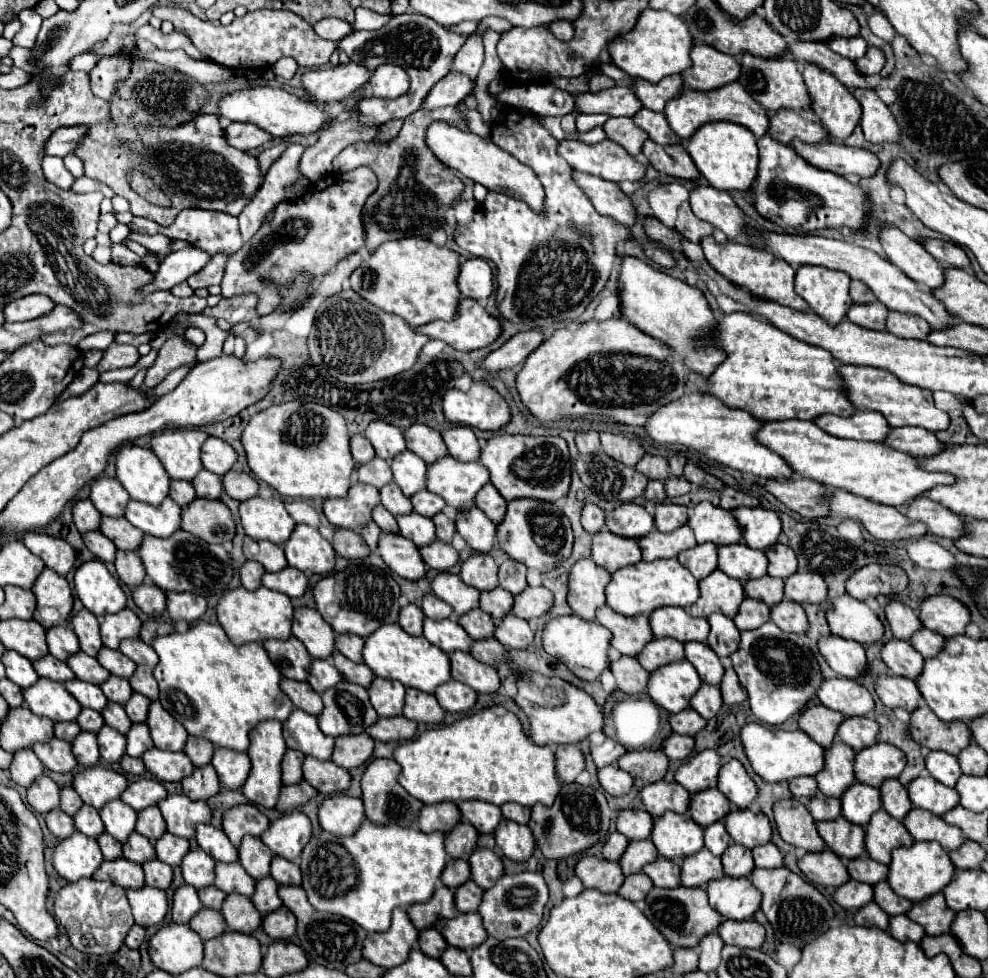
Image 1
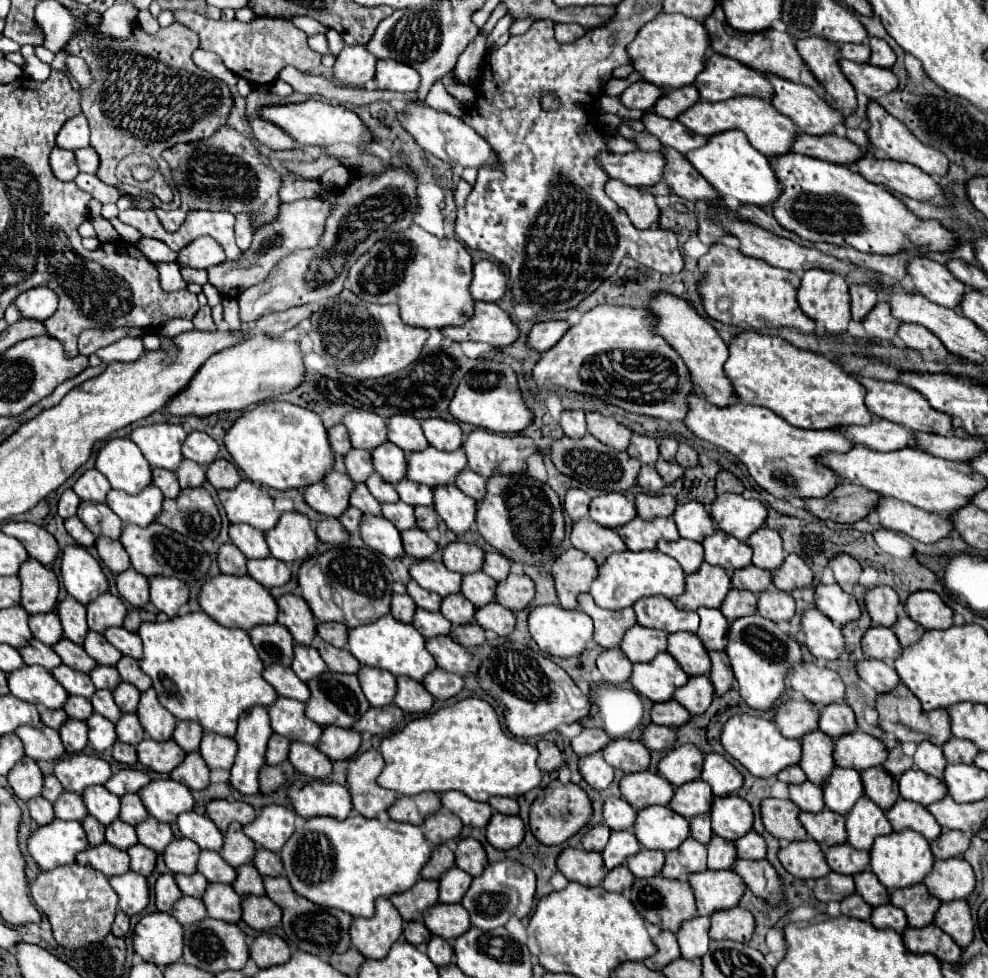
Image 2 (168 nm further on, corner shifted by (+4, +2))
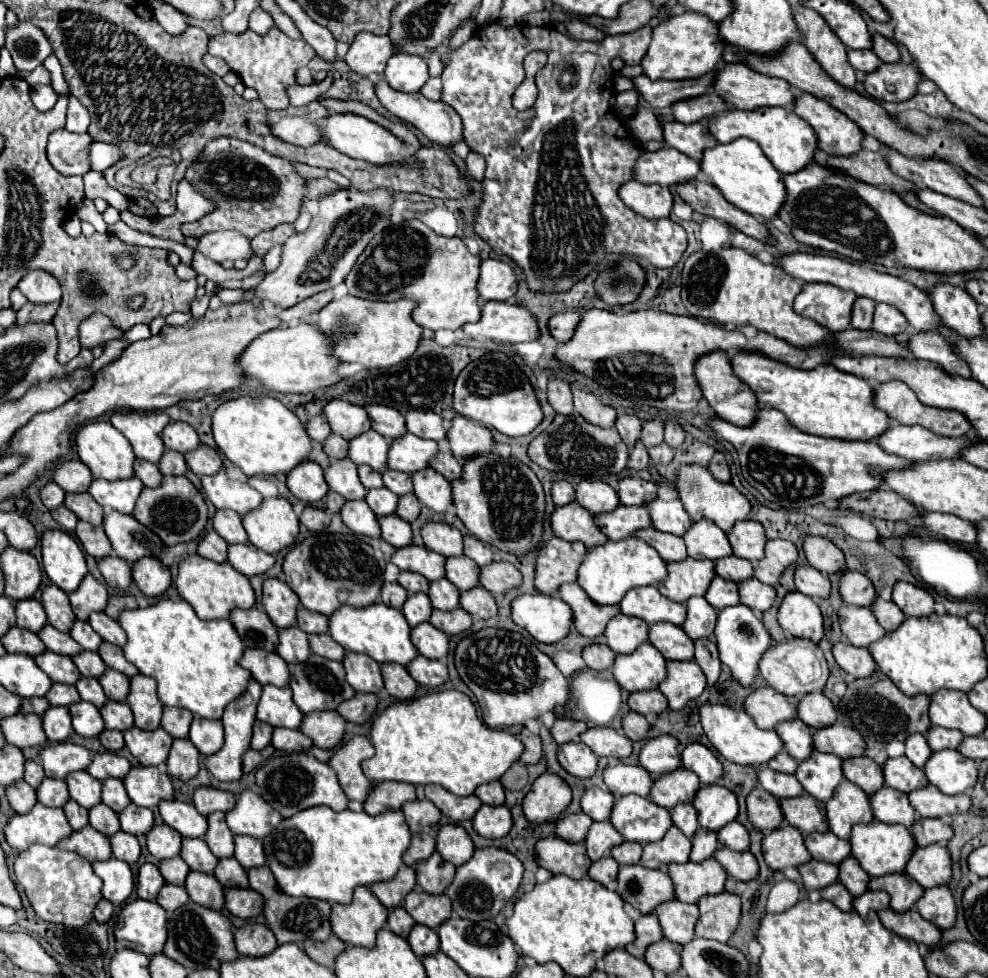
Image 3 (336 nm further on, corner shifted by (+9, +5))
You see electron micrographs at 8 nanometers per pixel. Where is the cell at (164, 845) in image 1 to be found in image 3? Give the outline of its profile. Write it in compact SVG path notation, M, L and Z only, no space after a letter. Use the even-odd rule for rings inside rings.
M134 803L128 805L118 817L120 817L122 831L126 831L130 835L146 835L154 827L154 813L146 807L138 807Z

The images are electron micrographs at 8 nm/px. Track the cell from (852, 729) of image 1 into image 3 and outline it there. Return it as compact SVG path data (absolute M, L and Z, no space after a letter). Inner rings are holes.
M808 693L798 703L798 717L812 729L830 727L836 723L836 709L822 693Z

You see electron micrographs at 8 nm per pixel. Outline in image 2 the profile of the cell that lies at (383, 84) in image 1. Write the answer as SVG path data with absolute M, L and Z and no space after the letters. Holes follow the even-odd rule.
M379 60L377 62L377 74L375 82L381 90L393 90L393 92L415 92L419 88L421 76L415 68L401 64L397 60Z

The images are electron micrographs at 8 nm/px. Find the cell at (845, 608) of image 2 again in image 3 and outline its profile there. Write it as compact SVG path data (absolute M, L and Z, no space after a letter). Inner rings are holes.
M798 565L796 567L796 575L794 575L794 581L796 581L796 589L812 599L830 599L830 593L832 593L832 583L826 575L822 575L820 571L816 571L814 567L802 567Z

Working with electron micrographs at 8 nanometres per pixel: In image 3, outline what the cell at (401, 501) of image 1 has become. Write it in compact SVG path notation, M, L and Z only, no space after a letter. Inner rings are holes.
M366 465L358 467L358 475L360 475L360 481L362 481L362 485L364 485L366 489L380 489L380 487L384 487L382 475L376 473L374 469L366 467Z

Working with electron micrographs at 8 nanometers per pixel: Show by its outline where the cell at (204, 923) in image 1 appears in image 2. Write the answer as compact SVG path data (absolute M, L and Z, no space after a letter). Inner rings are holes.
M181 896L171 914L183 924L183 926L189 926L193 922L199 922L207 916L207 910L205 910L205 904L201 902L201 898L193 898L193 896Z

